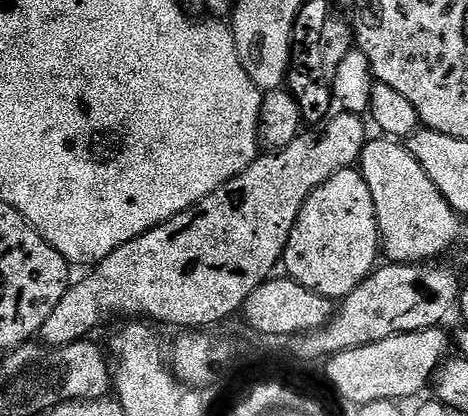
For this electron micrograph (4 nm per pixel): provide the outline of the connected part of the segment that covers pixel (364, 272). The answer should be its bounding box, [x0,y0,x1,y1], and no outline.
[282,169,382,300]

